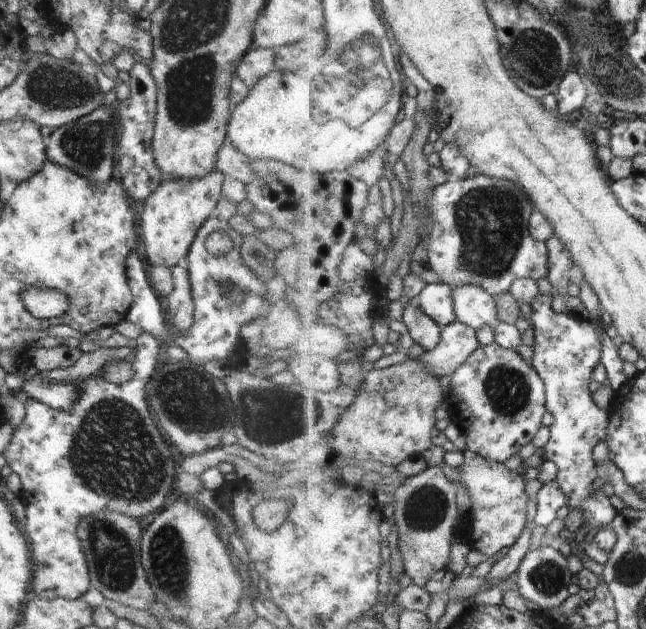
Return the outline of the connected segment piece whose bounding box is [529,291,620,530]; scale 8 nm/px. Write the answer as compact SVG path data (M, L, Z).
M554 291L552 296L542 294L538 296L536 303L529 309L531 312L531 323L535 333L535 357L533 359L533 366L535 370L545 380L547 389L547 407L549 412L554 416L555 421L550 427L551 439L545 446L547 459L553 461L558 468L558 476L556 478L558 485L566 494L569 501L569 506L573 510L575 508L581 509L584 512L586 521L584 526L589 530L594 528L606 527L612 525L614 520L618 518L620 511L614 508L612 498L604 492L604 488L596 486L598 480L598 464L594 458L594 450L600 442L606 442L609 436L610 414L603 410L598 404L595 396L590 390L590 384L594 381L594 374L597 367L602 362L602 350L604 350L604 340L602 334L608 329L607 325L602 321L595 323L585 318L578 318L572 316L567 312L558 314L552 306L554 302Z

